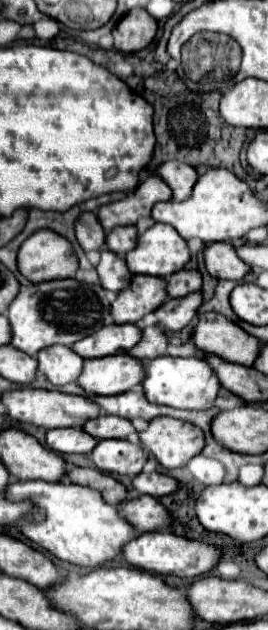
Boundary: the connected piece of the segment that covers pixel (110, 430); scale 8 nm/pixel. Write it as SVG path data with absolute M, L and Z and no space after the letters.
M102 415L98 419L90 419L84 425L84 431L96 439L128 439L132 433L136 433L134 425L128 419L116 415Z

